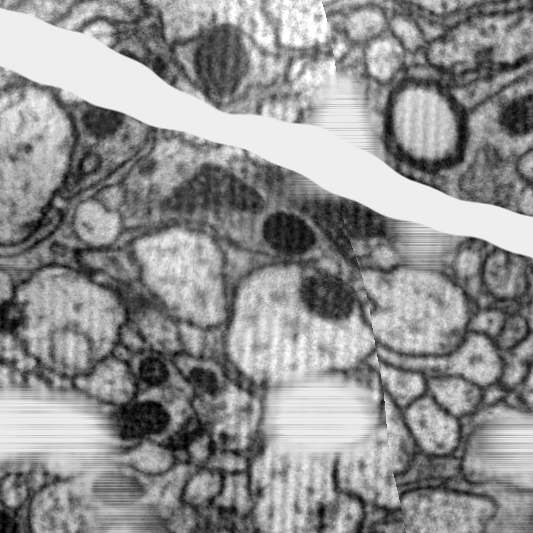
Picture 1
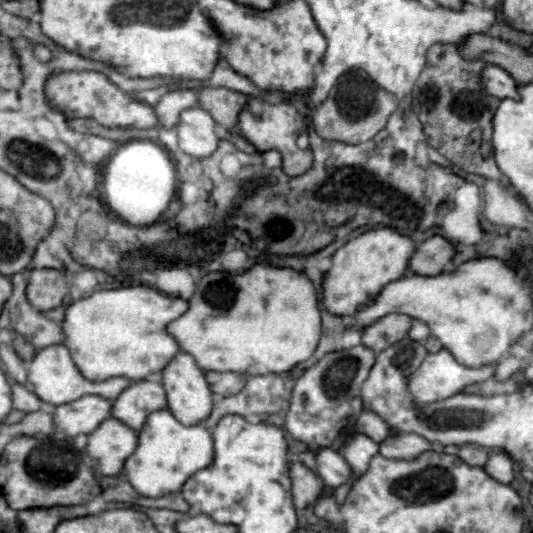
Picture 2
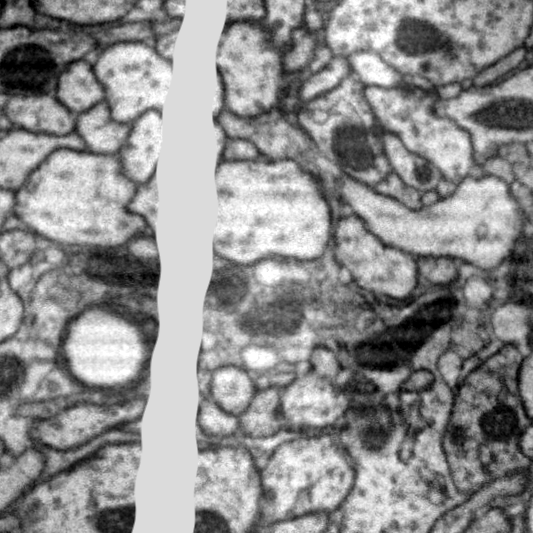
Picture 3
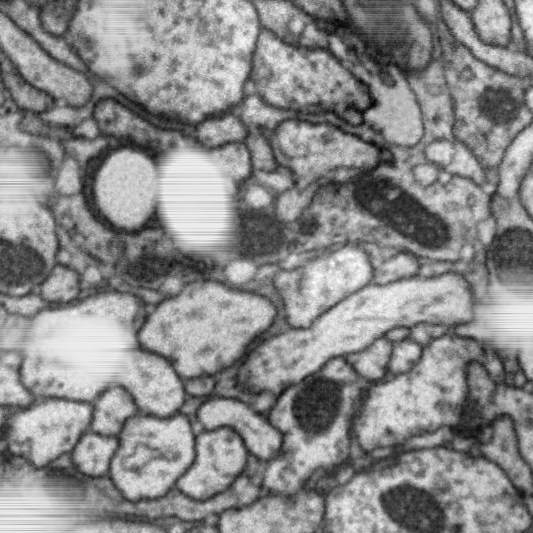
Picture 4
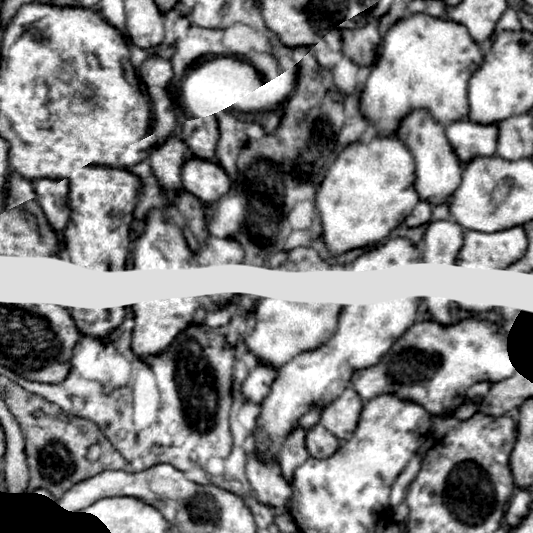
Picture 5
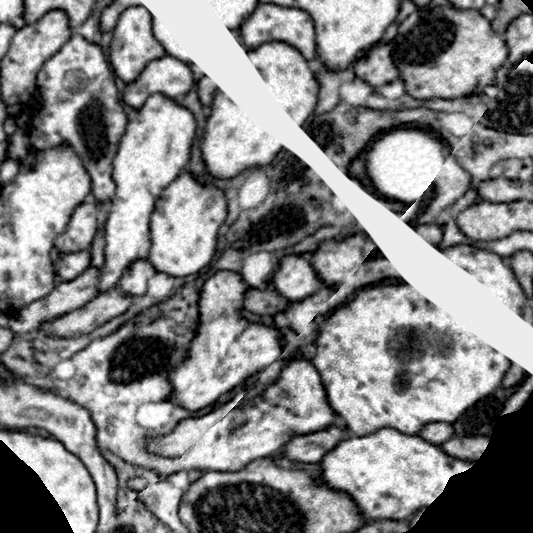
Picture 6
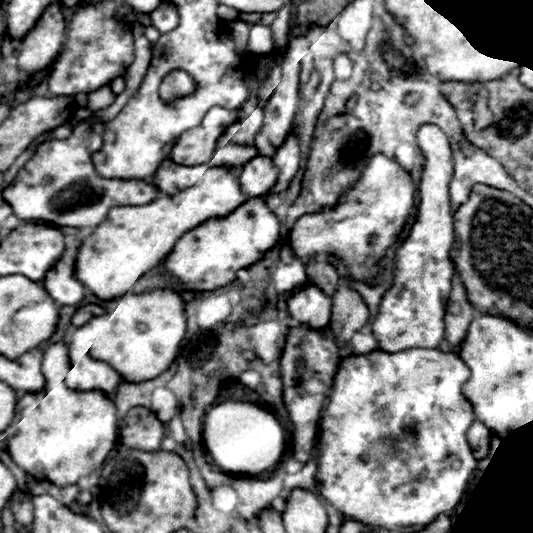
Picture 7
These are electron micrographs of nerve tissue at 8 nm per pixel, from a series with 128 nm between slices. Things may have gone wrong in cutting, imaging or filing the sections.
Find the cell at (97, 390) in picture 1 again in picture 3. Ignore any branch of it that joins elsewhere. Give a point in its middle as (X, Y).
(405, 110)

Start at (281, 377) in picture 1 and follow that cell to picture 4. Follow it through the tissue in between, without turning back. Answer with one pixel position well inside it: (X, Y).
(206, 328)

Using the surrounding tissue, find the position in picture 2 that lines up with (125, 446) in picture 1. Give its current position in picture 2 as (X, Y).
(430, 441)

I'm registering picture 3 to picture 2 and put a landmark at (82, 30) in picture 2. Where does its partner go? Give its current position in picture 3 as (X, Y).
(53, 504)

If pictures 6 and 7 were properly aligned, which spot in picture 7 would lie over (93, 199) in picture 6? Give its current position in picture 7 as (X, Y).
(171, 171)

